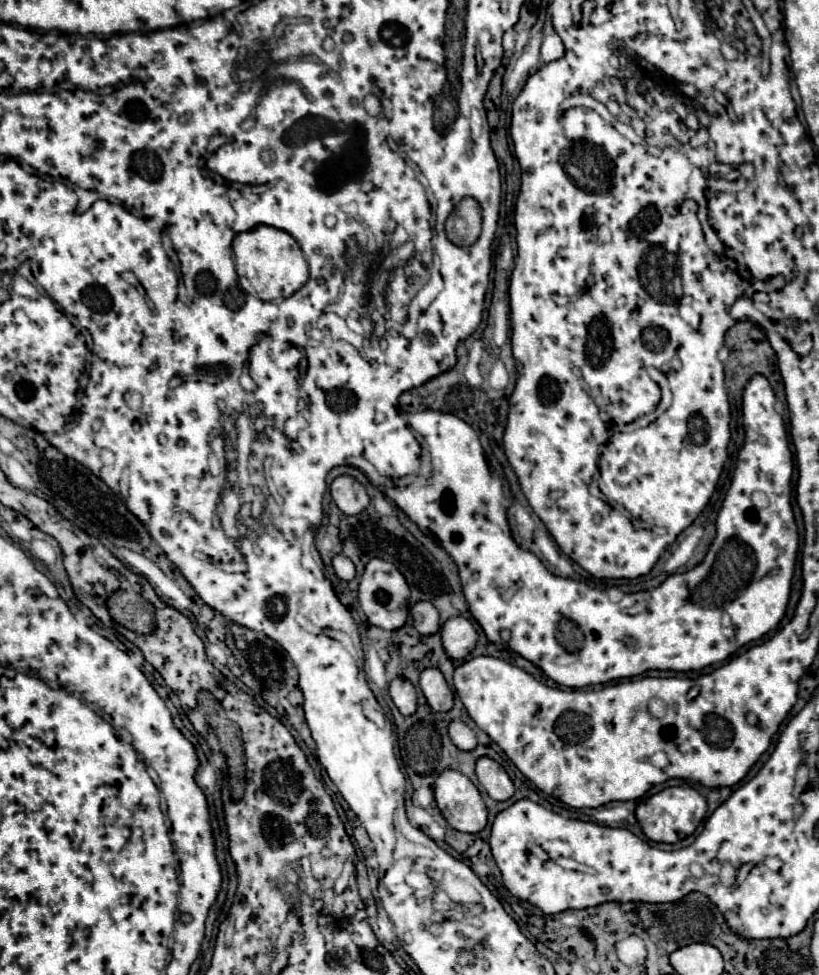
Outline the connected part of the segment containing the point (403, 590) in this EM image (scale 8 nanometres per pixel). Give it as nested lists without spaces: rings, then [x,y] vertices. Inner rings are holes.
[[[372,558],[366,564],[358,586],[358,602],[372,626],[378,626],[382,630],[402,628],[408,618],[408,596],[410,596],[408,584],[394,564],[388,564],[386,560],[380,560],[380,558]]]

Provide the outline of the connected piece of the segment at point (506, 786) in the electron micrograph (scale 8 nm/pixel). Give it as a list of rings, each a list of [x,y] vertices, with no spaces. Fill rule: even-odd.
[[[484,756],[476,762],[476,776],[492,800],[512,798],[514,784],[512,784],[510,776],[506,774],[506,770],[492,758]]]

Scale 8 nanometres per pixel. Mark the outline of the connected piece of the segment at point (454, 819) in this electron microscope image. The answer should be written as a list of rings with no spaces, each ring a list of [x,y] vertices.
[[[444,770],[434,784],[436,802],[446,822],[468,834],[480,832],[488,822],[488,812],[478,788],[456,770]]]

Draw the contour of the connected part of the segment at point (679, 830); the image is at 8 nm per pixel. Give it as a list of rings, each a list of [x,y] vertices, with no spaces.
[[[680,786],[664,788],[658,794],[642,800],[636,808],[636,818],[646,838],[668,844],[674,844],[690,836],[700,826],[704,816],[706,816],[706,800],[694,788],[680,788]]]

